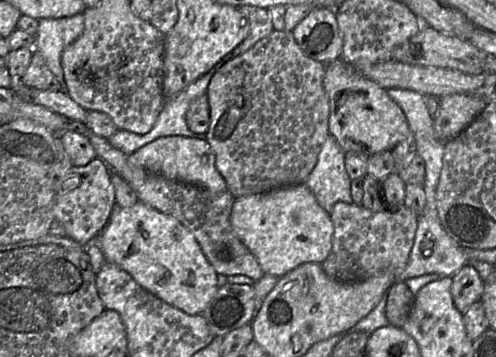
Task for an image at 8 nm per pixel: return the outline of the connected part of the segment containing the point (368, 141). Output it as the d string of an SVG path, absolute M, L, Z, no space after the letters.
M337 58L325 67L324 89L329 99L329 133L345 153L363 152L368 155L391 151L398 143L412 134L401 107L387 93L387 89L363 76L351 63Z

